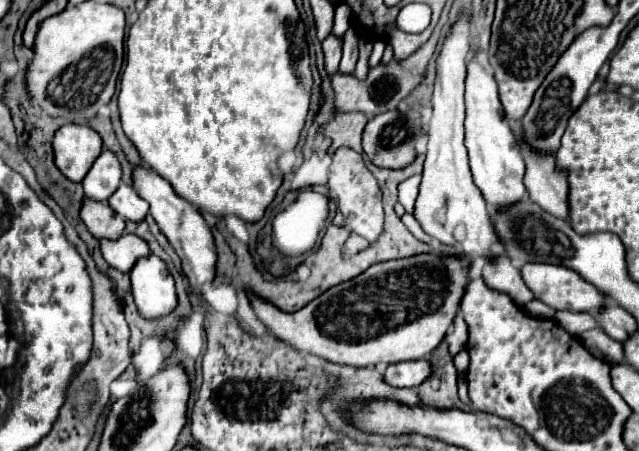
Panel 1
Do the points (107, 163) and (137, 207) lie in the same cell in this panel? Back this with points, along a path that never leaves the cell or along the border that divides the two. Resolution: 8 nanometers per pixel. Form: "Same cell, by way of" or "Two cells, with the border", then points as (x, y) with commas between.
Two cells, with the border (108, 202), (109, 198), (115, 193), (115, 190), (117, 190), (117, 188), (122, 183)

